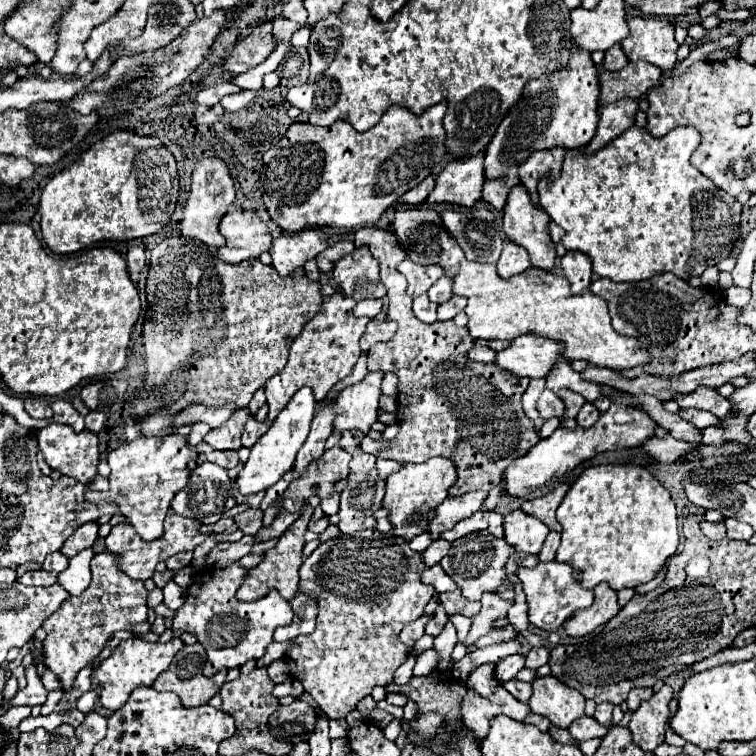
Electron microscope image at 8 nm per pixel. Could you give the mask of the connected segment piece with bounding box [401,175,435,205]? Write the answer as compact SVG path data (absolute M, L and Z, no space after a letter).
M429 175L417 187L413 187L411 191L407 191L401 197L401 203L405 203L405 205L419 205L419 203L423 203L427 199L427 195L433 191L433 187L435 187L435 177Z

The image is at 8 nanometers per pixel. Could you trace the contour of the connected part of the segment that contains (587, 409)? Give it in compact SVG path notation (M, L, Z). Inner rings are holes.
M585 403L585 405L581 407L581 411L577 413L575 419L577 419L577 425L579 425L579 427L591 427L591 425L597 423L599 411L597 411L597 407L595 407L593 403Z

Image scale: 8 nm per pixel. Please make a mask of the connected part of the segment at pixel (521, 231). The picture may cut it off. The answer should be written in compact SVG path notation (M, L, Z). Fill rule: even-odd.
M515 185L509 193L509 199L507 199L507 205L505 205L505 213L503 213L503 231L507 235L509 241L525 247L529 251L529 257L531 257L531 265L537 267L537 269L545 269L545 271L551 271L553 265L555 265L555 245L551 243L551 237L549 237L549 217L547 213L541 209L541 207L535 207L529 199L529 193L523 189L523 185Z

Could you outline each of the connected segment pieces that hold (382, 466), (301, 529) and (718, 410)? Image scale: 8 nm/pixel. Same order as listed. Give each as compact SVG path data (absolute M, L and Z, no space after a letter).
M377 459L377 469L379 469L379 475L385 479L385 477L389 477L391 473L395 473L395 471L399 471L403 465L401 463L397 463L397 461L385 461L385 459Z
M303 505L303 515L281 535L277 547L275 549L269 549L263 555L261 563L249 571L247 581L237 591L237 599L239 601L255 601L255 599L261 599L271 589L277 589L281 593L281 597L285 597L287 601L291 601L299 593L299 567L303 563L303 545L305 545L303 535L307 531L307 523L311 521L311 513L313 513L313 507L311 505Z
M699 387L691 395L679 395L675 397L675 401L679 403L679 407L695 407L695 409L711 411L719 419L723 419L729 413L729 401L721 397L715 389L707 389L707 387Z

